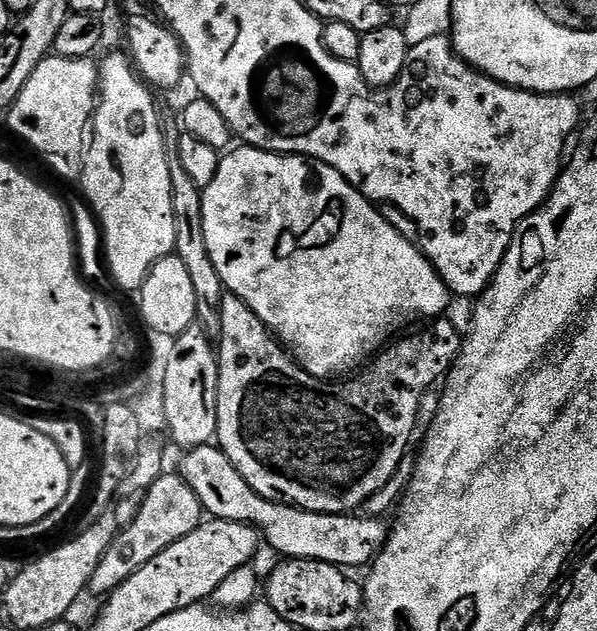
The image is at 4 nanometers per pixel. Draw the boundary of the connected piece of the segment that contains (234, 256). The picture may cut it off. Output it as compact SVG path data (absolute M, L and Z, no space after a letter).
M252 147L240 148L234 148L222 156L219 171L215 171L215 179L211 179L211 183L201 195L203 235L207 235L207 251L211 255L211 263L215 263L215 271L219 271L219 279L223 279L226 290L243 299L243 303L247 303L247 307L255 311L255 315L269 328L269 332L285 346L286 350L291 351L301 368L308 371L312 377L344 378L360 370L367 359L372 358L390 338L402 332L400 329L404 325L409 325L412 321L421 321L424 317L442 316L440 313L448 307L451 294L445 286L444 279L437 273L437 268L425 258L425 254L416 244L405 239L384 218L380 208L374 202L368 201L350 181L343 179L339 171L324 165L321 161L308 161L300 155L269 153L266 149Z

